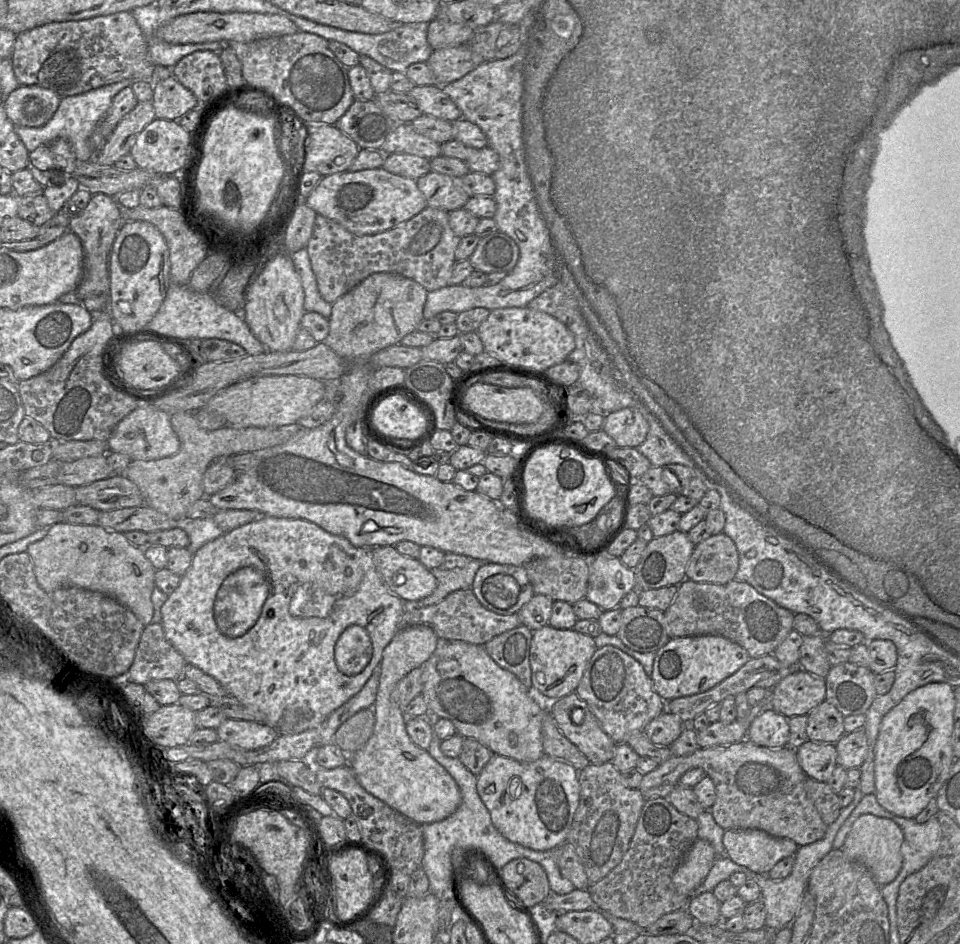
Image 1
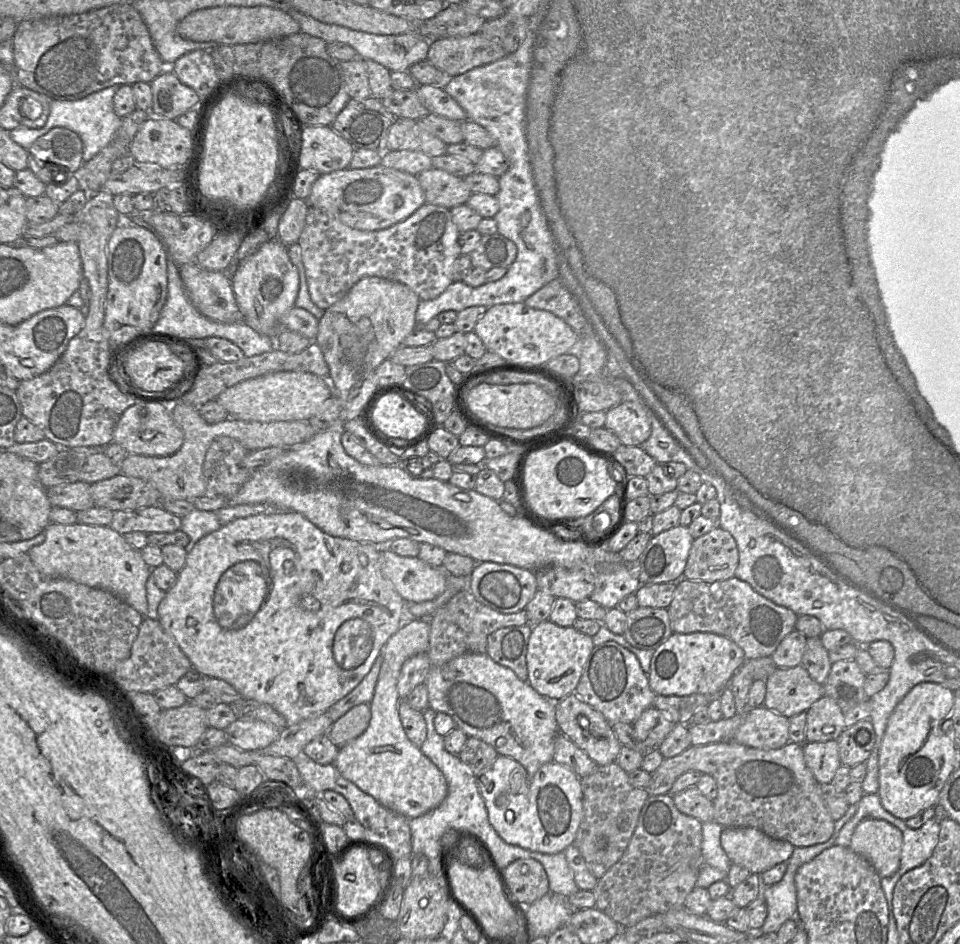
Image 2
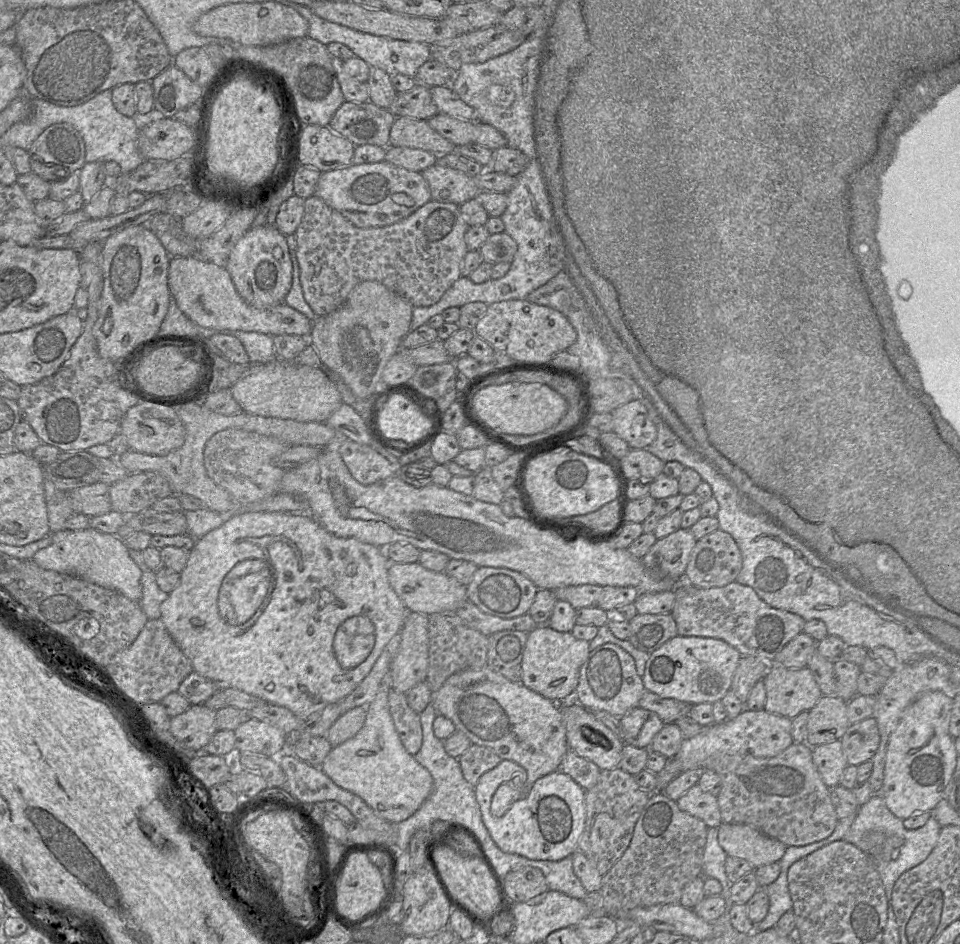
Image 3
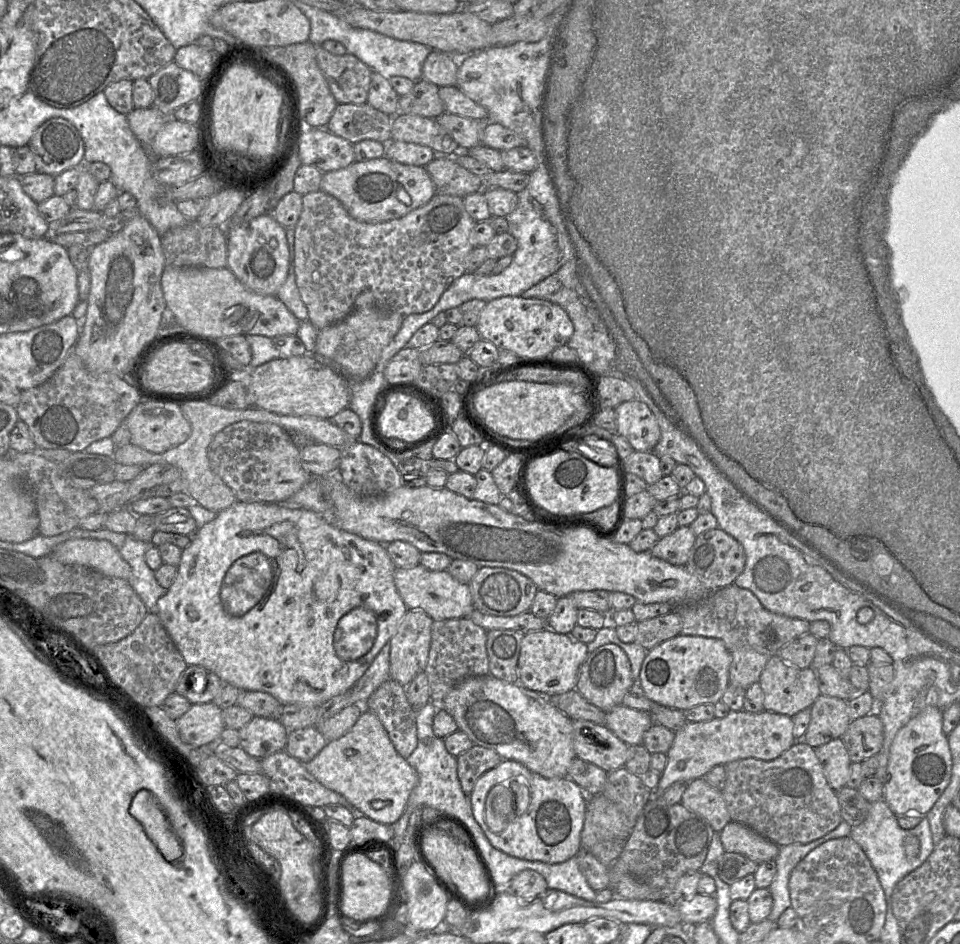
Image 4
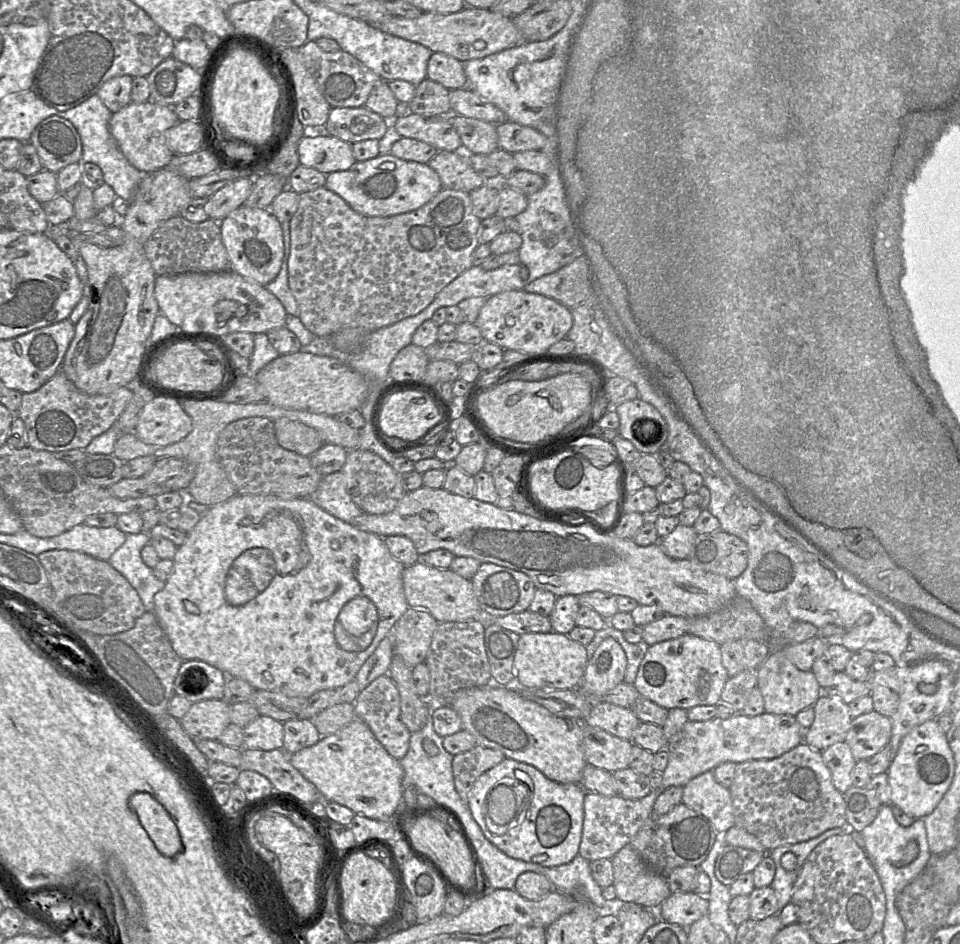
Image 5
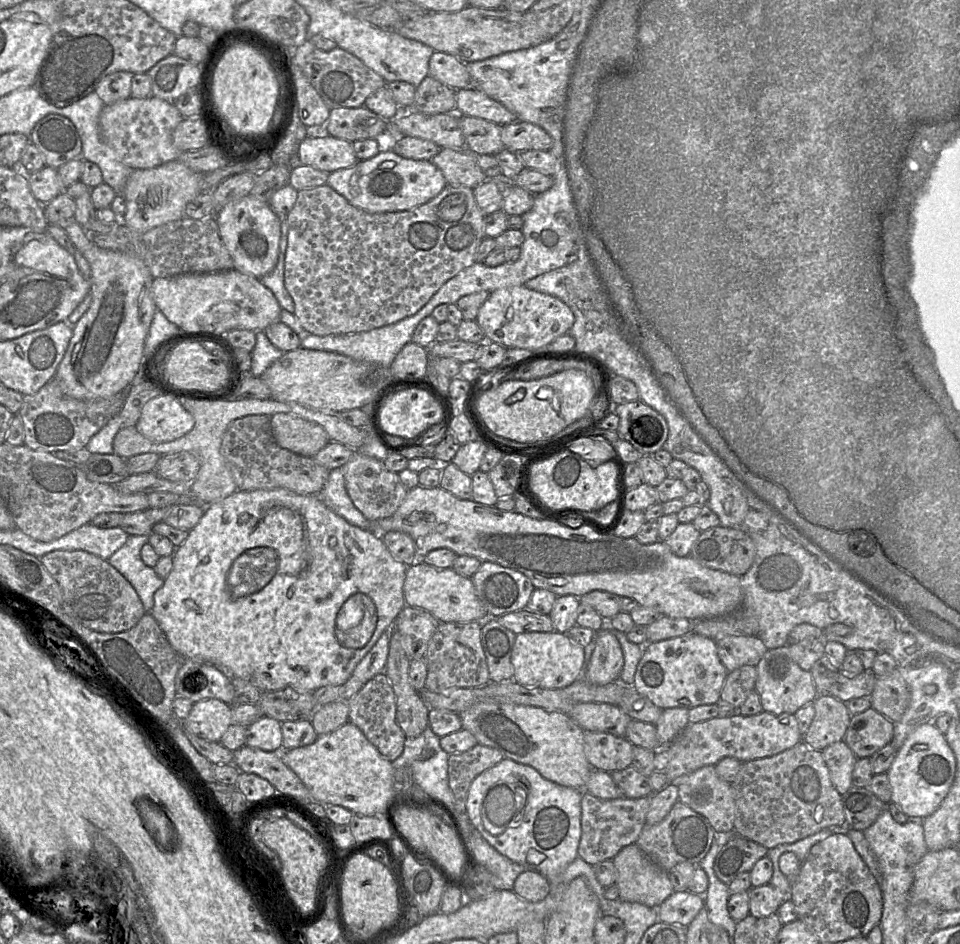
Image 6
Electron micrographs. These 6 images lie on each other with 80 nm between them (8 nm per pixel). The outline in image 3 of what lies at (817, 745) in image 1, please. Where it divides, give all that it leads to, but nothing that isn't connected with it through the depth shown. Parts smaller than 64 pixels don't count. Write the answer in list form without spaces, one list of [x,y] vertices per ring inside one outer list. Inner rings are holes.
[[[840,740],[816,746],[812,751],[813,761],[827,787],[840,784],[844,769],[848,765]]]

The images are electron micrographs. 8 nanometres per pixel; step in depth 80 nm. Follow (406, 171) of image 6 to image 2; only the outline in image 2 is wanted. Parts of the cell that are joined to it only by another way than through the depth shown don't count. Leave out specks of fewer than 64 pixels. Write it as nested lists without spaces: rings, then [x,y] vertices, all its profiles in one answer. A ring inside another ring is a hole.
[[[381,164],[370,168],[347,167],[321,174],[312,185],[307,202],[345,225],[362,231],[390,227],[408,218],[426,203],[424,191],[416,175]]]

